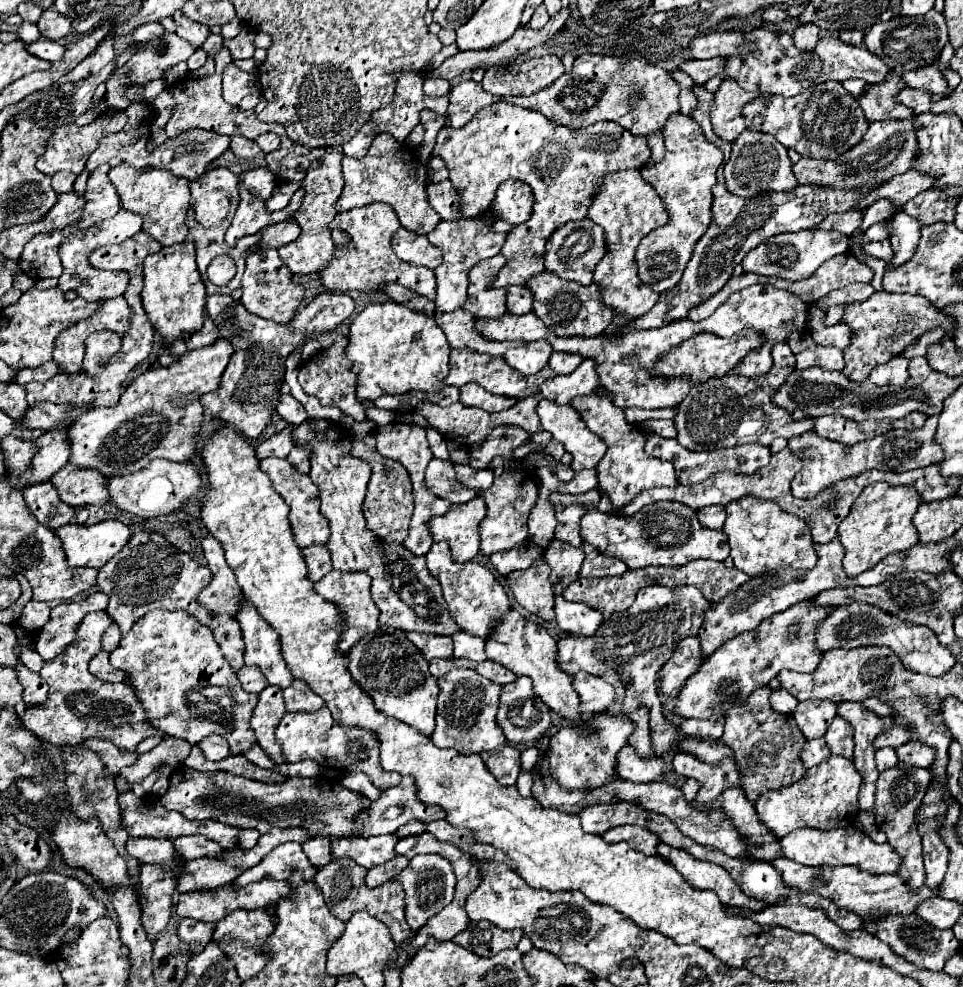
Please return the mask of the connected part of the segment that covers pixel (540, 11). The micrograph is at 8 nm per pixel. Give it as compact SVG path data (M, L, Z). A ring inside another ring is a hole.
M539 5L539 7L535 9L531 21L529 21L529 27L531 27L531 29L541 29L547 21L549 21L549 13L547 13L545 5Z

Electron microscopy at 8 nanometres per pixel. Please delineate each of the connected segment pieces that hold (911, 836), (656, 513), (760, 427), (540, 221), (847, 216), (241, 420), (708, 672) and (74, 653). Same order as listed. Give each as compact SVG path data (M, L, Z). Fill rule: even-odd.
M897 765L887 769L877 779L877 801L875 801L875 821L881 831L887 833L887 841L895 851L903 857L899 875L907 881L909 887L921 887L925 883L925 867L923 867L923 847L921 835L917 833L915 815L923 803L925 791L931 783L931 773L927 769L911 767L911 765Z
M587 491L583 495L553 493L549 501L551 505L571 505L571 503L579 503L585 507L591 505L591 511L587 511L581 519L583 541L595 545L601 553L609 557L623 559L629 569L639 569L649 565L679 567L695 559L725 561L729 557L727 535L723 531L701 527L697 521L697 513L683 503L669 503L669 501L651 503L631 517L619 517L619 515L607 515L597 511L597 503L599 503L597 491Z
M779 343L773 349L773 367L771 373L763 377L739 377L727 375L721 379L709 379L701 385L695 385L691 393L679 403L679 413L675 417L675 427L679 431L677 441L689 451L713 451L723 447L761 443L771 445L777 437L797 437L809 431L815 431L815 419L805 417L797 423L787 411L773 405L775 391L787 381L795 369L795 355L787 343Z
M495 103L481 109L463 129L443 127L435 143L435 155L441 155L451 173L449 179L459 189L465 217L475 217L485 211L491 205L499 183L507 179L519 179L531 185L535 193L535 213L531 219L515 225L507 233L501 249L507 257L507 265L495 277L495 287L525 287L531 277L543 273L545 243L549 235L569 221L587 217L597 183L603 175L623 169L641 169L649 161L649 153L651 149L645 137L635 137L613 121L569 129L553 125L537 111L507 103Z
M849 209L843 215L831 215L831 217L827 217L819 225L819 229L835 229L835 231L841 231L845 235L851 235L859 227L859 221L863 221L863 211L861 209Z
M239 291L231 295L211 295L207 297L207 313L209 319L215 321L221 339L231 339L235 353L227 369L221 375L221 383L215 391L201 395L201 405L205 411L211 411L227 425L241 429L247 439L257 439L261 431L269 425L271 413L275 411L279 399L279 387L285 377L285 359L299 347L299 343L311 335L321 331L331 331L339 323L343 323L355 309L355 301L347 293L321 293L313 303L305 309L297 311L295 319L289 325L279 325L275 321L261 319L249 313L239 301Z
M807 599L785 609L783 613L767 617L759 629L725 641L711 657L707 657L703 667L687 679L677 699L677 715L687 719L707 719L715 713L725 713L729 705L723 705L723 701L719 701L719 693L715 693L715 689L719 689L719 681L735 681L739 685L739 701L735 701L735 705L745 705L747 697L755 689L765 687L783 669L813 673L821 661L821 653L815 649L815 629L827 613L831 613L831 609L815 609L815 605Z
M105 611L89 613L75 635L75 643L71 643L59 657L55 657L55 661L47 661L43 665L39 675L49 685L47 701L43 705L27 705L27 709L19 715L19 721L41 741L47 741L55 747L67 747L79 745L91 737L99 737L113 741L121 749L135 749L135 745L147 737L165 737L145 721L141 701L135 697L129 685L103 683L87 669L91 657L101 651L101 635L111 623L113 621Z

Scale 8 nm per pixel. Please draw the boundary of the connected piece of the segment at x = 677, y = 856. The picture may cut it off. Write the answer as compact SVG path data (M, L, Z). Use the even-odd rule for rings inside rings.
M659 843L659 855L667 857L691 887L715 891L721 903L725 903L727 907L741 907L741 909L751 909L751 911L759 911L767 907L767 903L743 895L739 885L735 885L731 875L719 865L697 861L689 853L681 849L671 849L665 843Z

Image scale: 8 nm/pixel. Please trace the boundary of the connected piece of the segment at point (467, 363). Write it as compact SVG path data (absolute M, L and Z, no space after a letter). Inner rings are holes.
M453 349L451 351L451 371L449 371L445 383L453 385L453 387L463 387L465 383L471 383L471 381L479 383L493 395L505 395L505 397L523 397L525 395L525 375L519 375L515 369L511 369L507 365L507 361L503 361L503 357L483 355L483 353L471 351L471 349L459 349L459 351Z

